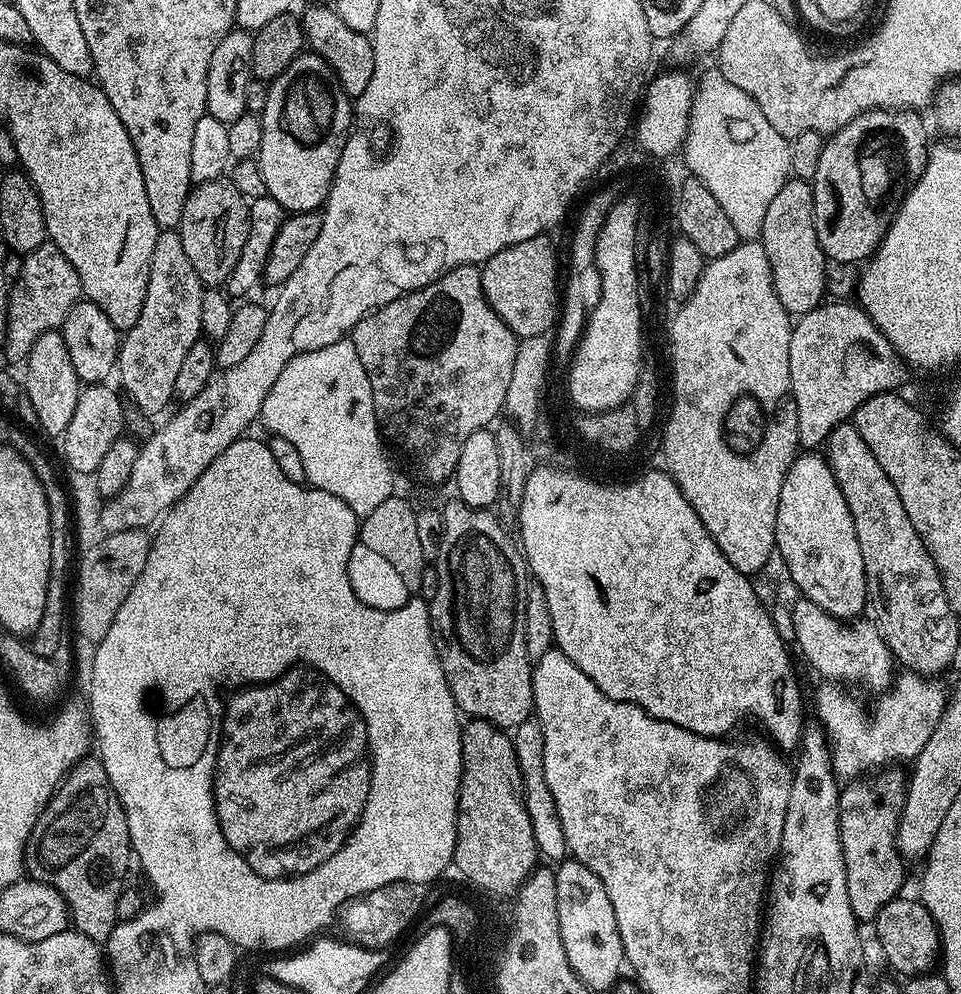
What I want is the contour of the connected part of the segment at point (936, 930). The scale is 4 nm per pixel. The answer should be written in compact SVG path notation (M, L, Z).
M897 898L886 902L882 910L878 910L874 921L876 940L884 951L884 960L896 972L901 972L904 978L923 976L931 973L941 959L940 928L934 922L930 910L921 904L919 899L904 900Z

